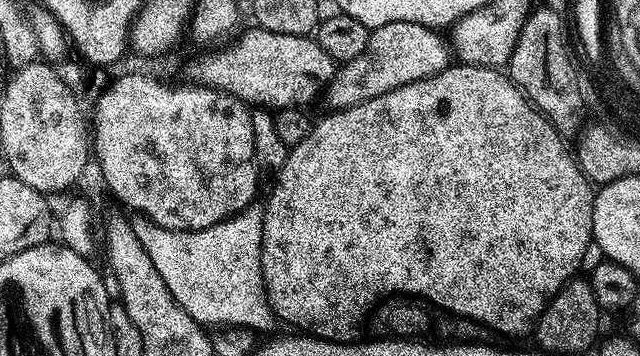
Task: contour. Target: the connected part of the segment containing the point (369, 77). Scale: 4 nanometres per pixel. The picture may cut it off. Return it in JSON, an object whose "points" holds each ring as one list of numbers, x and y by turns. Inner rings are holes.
{"points":[[394,21,375,28,368,36,368,47,358,53,354,61,337,66,322,99,329,103,332,111,342,111,345,107,382,97,382,93,390,93,402,85,436,75,450,63,449,46,436,35,439,34,433,28,423,27,414,21]]}

